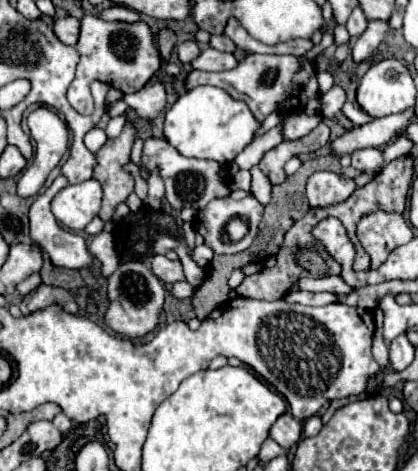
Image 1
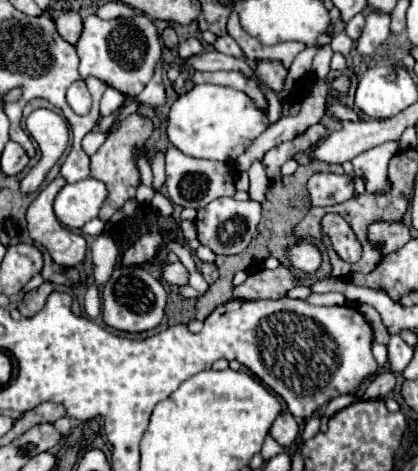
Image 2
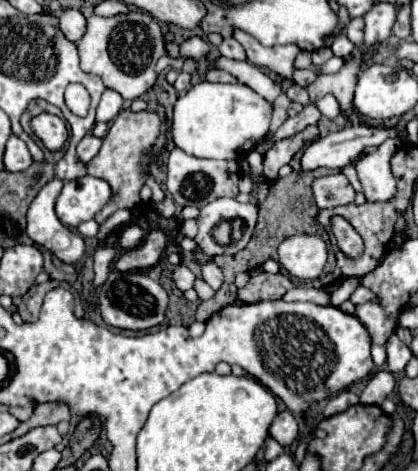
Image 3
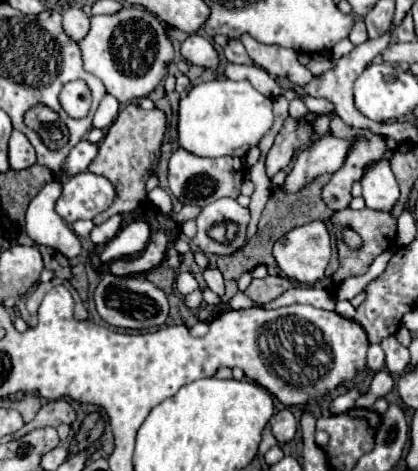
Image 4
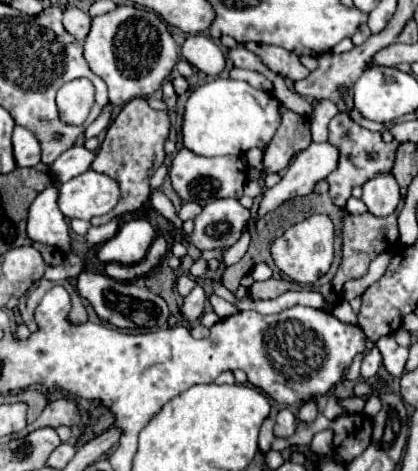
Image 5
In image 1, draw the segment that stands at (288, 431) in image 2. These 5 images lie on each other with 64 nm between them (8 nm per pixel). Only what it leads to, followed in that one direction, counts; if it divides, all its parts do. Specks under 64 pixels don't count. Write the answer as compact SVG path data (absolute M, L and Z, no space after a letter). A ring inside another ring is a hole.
M290 412L282 414L270 428L270 438L274 438L286 450L290 450L294 444L298 444L300 436L302 436L302 422L296 420Z

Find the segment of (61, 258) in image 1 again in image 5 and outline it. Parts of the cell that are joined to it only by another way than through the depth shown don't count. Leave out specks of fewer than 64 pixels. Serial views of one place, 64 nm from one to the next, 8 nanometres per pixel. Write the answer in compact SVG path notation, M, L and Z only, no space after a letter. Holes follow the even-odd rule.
M52 184L42 190L28 210L28 236L34 242L56 246L62 252L70 252L70 232L62 212L56 206L58 188Z

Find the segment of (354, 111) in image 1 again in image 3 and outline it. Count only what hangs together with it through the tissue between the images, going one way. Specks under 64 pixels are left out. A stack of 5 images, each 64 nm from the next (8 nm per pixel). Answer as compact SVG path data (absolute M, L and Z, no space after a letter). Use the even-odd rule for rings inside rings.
M332 94L324 96L322 100L318 100L316 106L318 106L318 110L322 112L322 116L326 116L326 118L338 118L338 116L342 114L342 112L340 112L340 104L338 104L338 100L336 100Z

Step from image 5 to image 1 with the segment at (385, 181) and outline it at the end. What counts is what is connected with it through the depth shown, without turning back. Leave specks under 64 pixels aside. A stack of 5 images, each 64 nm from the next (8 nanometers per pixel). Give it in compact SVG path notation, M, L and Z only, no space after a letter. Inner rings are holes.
M364 148L364 150L352 152L352 166L356 170L368 172L368 174L374 174L380 168L382 160L384 160L382 150L378 150L378 148Z

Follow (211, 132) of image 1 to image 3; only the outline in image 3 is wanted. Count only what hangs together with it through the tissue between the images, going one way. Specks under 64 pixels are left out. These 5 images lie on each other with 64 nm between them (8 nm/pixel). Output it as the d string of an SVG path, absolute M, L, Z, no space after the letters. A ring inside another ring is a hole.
M200 82L174 104L172 140L190 156L214 160L240 160L256 148L270 128L272 106L246 84Z

